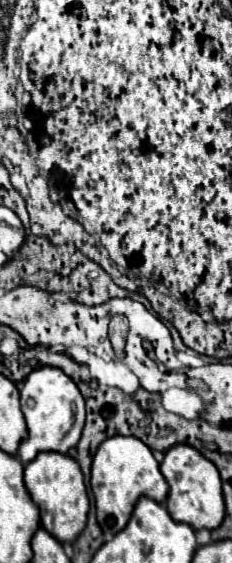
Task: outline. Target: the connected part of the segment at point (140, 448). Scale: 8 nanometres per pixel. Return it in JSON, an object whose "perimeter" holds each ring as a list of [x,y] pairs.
{"perimeter":[[[125,435],[109,437],[103,441],[103,445],[99,445],[93,457],[91,489],[95,495],[97,521],[107,541],[115,537],[115,533],[119,533],[127,525],[139,497],[149,497],[153,501],[165,501],[169,493],[167,481],[161,475],[159,463],[153,457],[151,449],[137,437],[125,437]]]}

